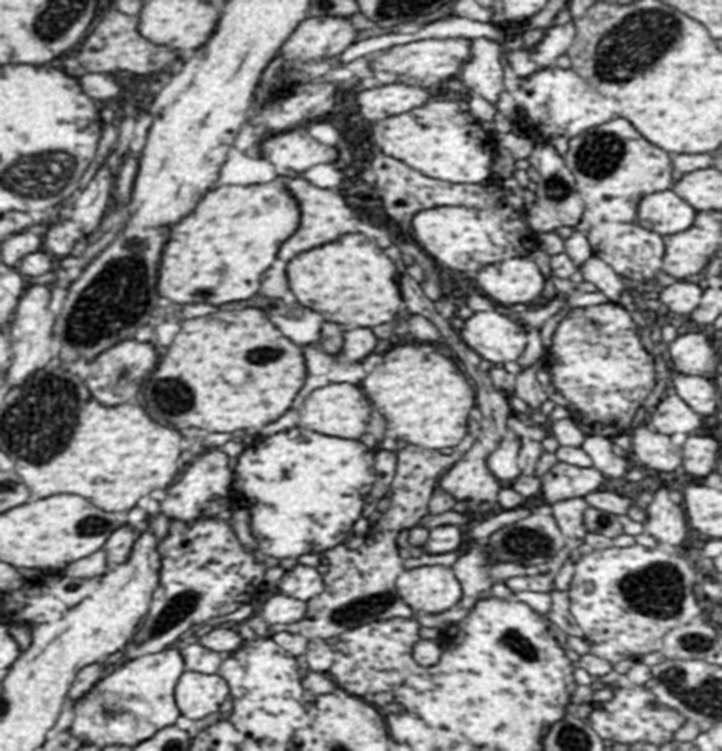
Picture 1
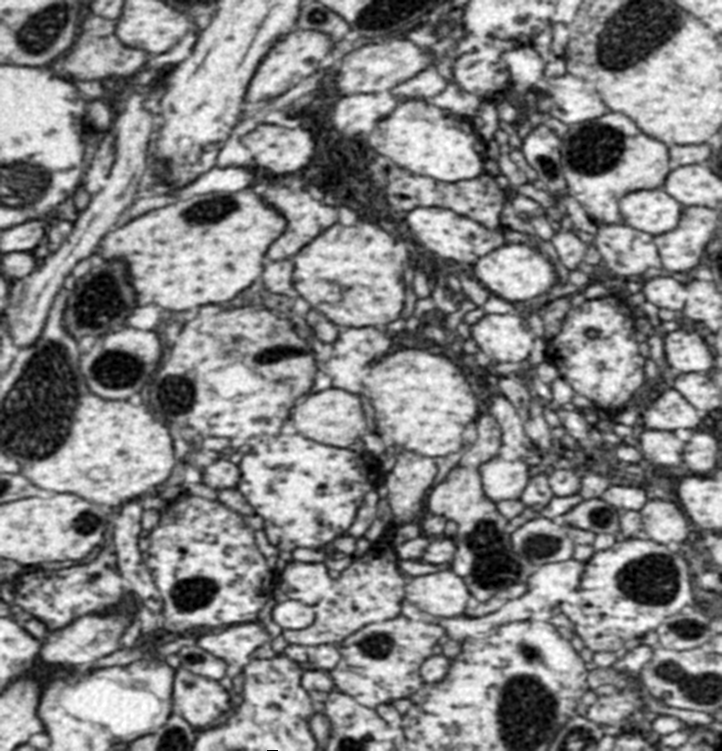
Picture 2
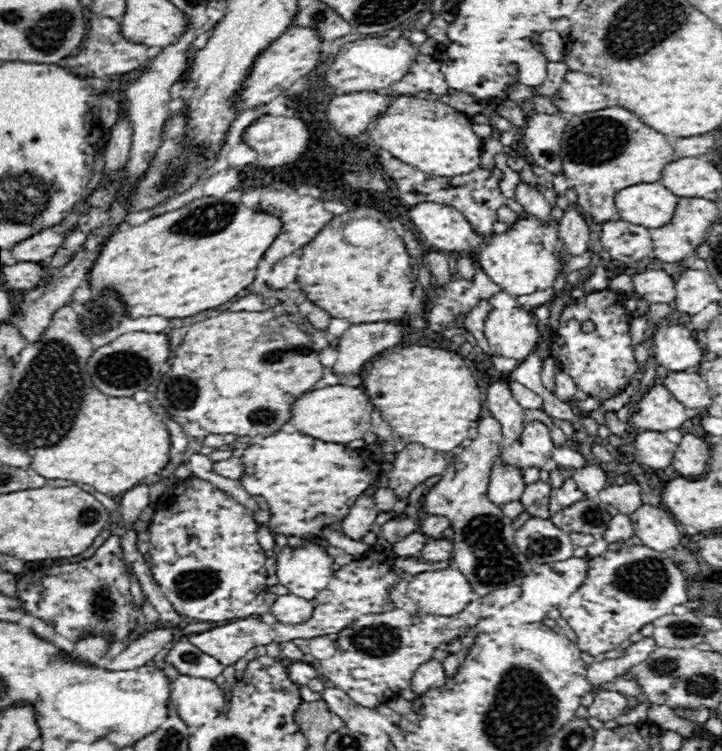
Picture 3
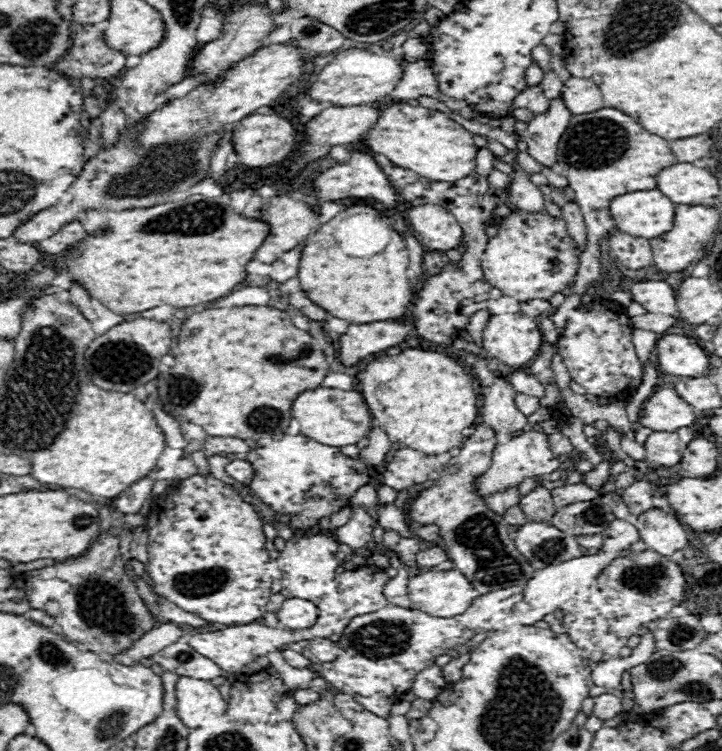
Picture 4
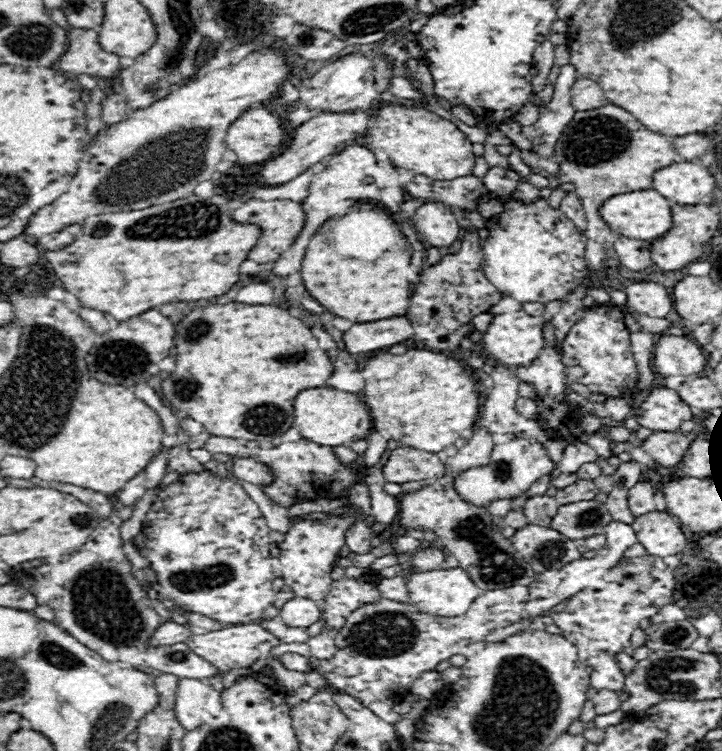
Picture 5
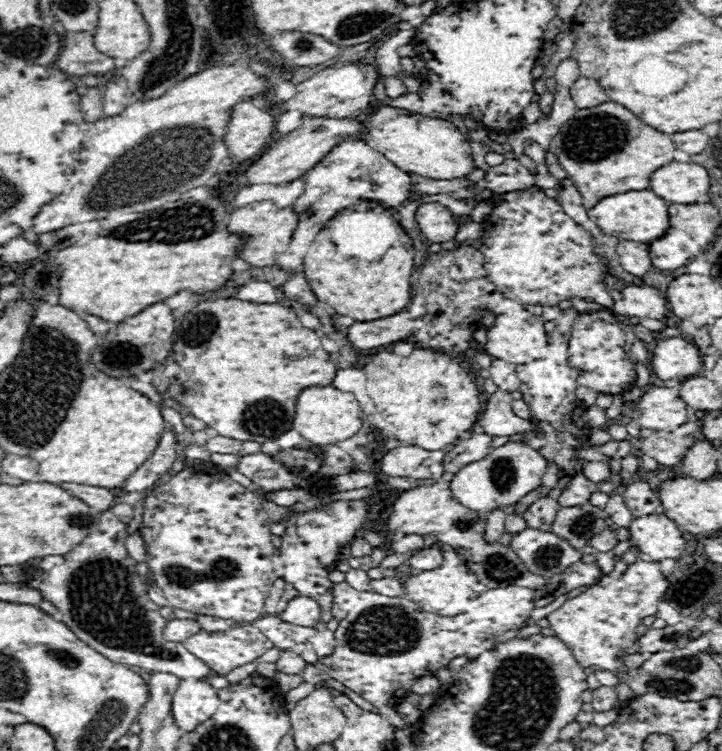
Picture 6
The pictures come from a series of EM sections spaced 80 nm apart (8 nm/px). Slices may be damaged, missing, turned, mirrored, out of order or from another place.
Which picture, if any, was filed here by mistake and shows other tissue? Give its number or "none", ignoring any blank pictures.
none

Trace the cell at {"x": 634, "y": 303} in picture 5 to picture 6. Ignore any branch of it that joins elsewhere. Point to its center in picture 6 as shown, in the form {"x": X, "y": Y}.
{"x": 638, "y": 302}

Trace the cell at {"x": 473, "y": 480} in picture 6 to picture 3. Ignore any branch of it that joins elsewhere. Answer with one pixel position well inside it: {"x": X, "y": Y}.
{"x": 535, "y": 446}

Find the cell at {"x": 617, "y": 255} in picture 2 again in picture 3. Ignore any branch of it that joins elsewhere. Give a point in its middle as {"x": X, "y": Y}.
{"x": 628, "y": 244}

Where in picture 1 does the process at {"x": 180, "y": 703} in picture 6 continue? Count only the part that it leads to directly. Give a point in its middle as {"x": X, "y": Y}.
{"x": 197, "y": 695}

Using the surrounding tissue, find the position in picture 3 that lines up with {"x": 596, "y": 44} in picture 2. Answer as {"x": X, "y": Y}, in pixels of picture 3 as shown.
{"x": 601, "y": 41}

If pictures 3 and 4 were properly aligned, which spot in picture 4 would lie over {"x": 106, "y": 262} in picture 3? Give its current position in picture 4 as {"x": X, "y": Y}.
{"x": 100, "y": 249}

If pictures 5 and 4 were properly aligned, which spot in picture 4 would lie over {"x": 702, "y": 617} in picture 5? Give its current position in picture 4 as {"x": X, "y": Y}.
{"x": 702, "y": 617}

